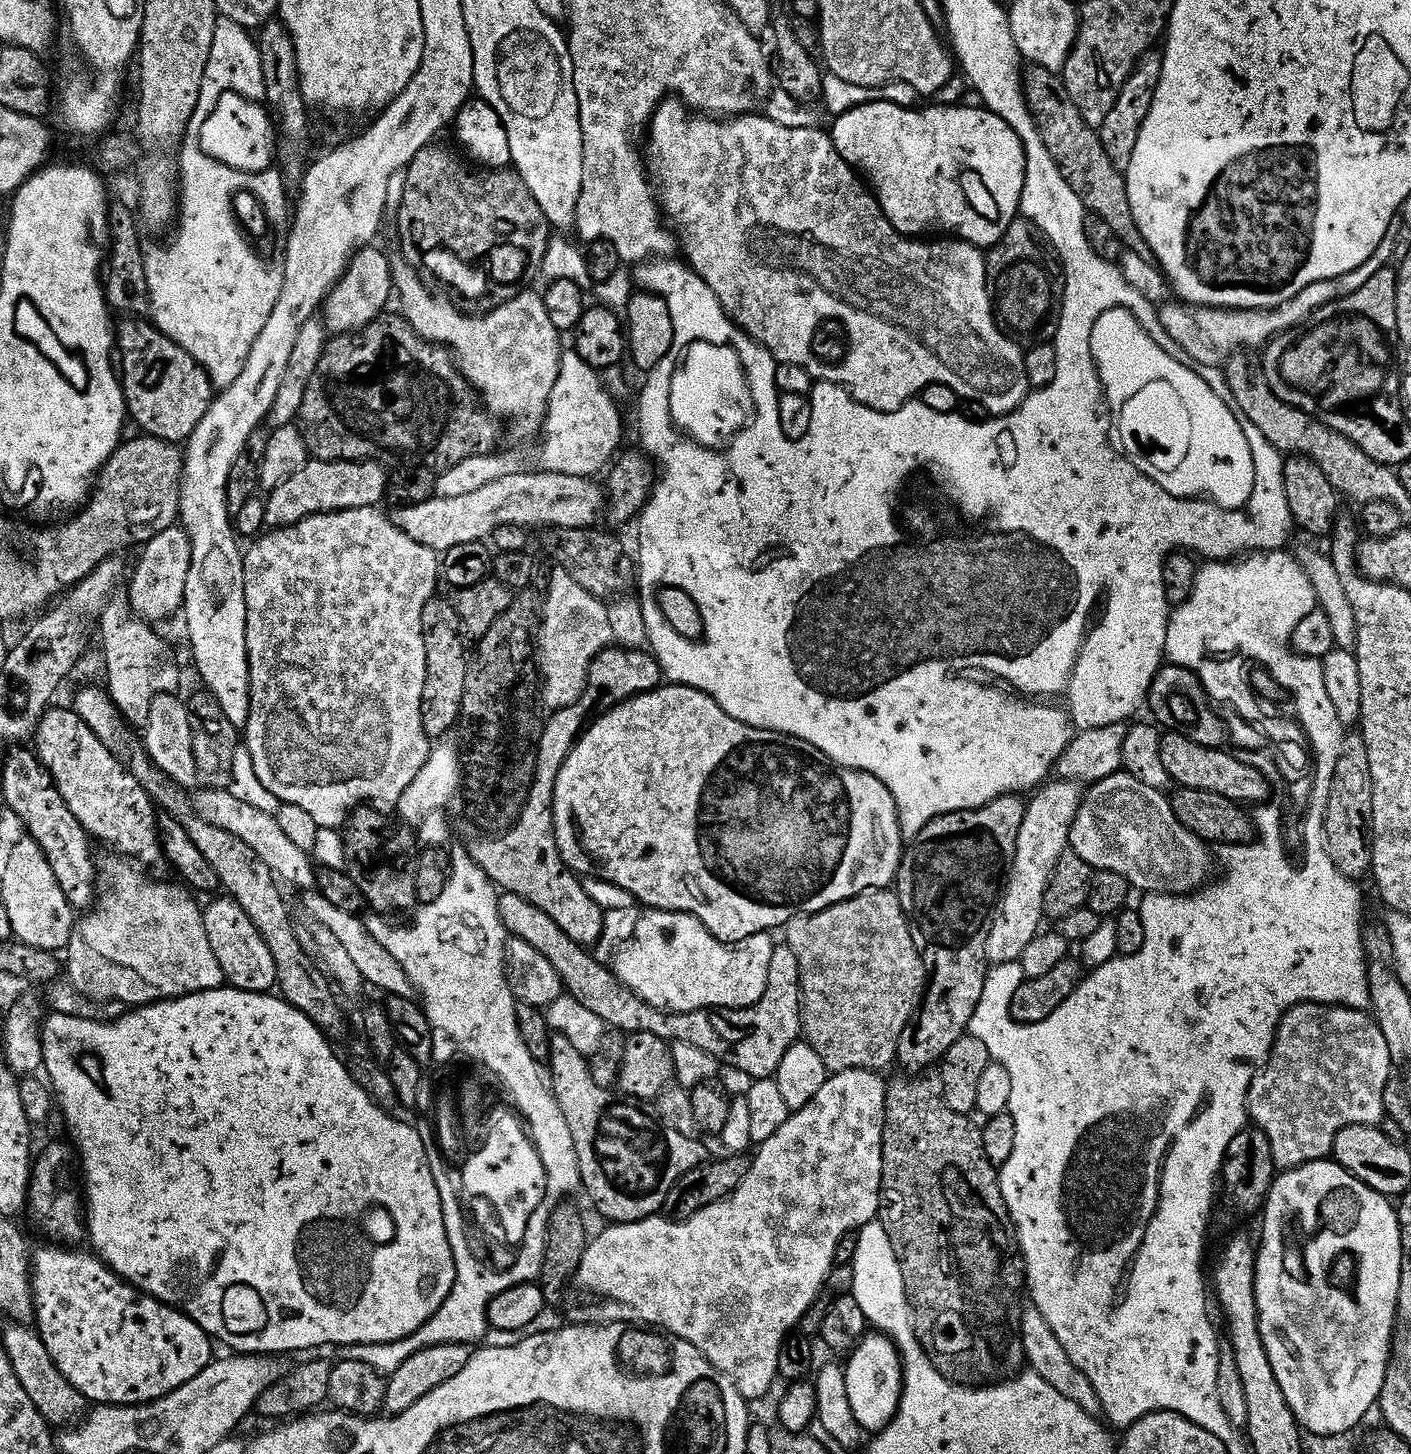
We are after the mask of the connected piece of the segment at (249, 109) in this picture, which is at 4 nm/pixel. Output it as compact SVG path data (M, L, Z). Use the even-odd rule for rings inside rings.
M221 91L220 97L216 100L216 105L211 105L209 117L201 124L200 148L223 164L225 168L233 168L241 174L251 174L263 172L264 169L273 167L272 161L272 132L274 136L274 120L269 109L263 103L248 100L239 96L236 92Z

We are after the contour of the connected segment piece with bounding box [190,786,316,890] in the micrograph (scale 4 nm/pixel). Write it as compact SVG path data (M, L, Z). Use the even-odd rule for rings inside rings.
M203 786L196 792L196 797L191 797L191 807L206 822L212 826L218 826L234 838L242 838L266 866L270 866L273 876L279 878L285 885L293 884L299 890L312 890L316 888L316 868L314 860L309 853L303 852L282 830L278 830L278 822L271 811L263 812L256 804L251 804L248 800L243 800L240 796L235 796L228 786Z

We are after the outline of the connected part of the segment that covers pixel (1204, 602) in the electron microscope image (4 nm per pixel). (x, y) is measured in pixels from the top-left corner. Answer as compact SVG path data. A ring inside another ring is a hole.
M1267 551L1201 563L1187 598L1169 611L1164 635L1165 661L1181 665L1197 643L1203 643L1211 655L1239 655L1269 670L1276 669L1278 654L1288 660L1290 636L1310 604L1290 588L1281 576L1283 572L1284 560L1280 554ZM1218 597L1222 603L1216 600ZM1217 625L1223 628L1216 629Z

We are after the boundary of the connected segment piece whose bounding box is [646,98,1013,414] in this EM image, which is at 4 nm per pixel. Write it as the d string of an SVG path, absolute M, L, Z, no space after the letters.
M665 98L657 104L656 110L652 113L650 123L646 128L646 133L648 132L646 168L650 173L651 179L658 185L658 202L660 206L667 212L667 215L668 212L672 215L673 222L680 227L680 232L684 235L684 252L688 255L688 258L686 258L687 263L690 265L691 270L704 280L706 288L713 292L718 304L724 307L725 312L731 316L733 322L739 325L740 328L743 328L744 331L750 333L759 344L764 344L769 355L774 357L781 365L793 364L794 367L801 368L804 372L809 372L813 376L811 378L813 381L819 382L825 380L845 389L857 404L865 404L867 408L873 408L878 414L898 411L903 404L909 403L928 384L945 384L946 386L950 386L950 390L954 390L957 397L964 399L965 396L966 399L973 400L977 405L981 402L986 402L986 398L992 398L992 380L1004 380L1004 346L1009 344L1013 340L1013 337L1001 331L995 319L990 322L982 322L982 326L974 326L972 324L974 320L970 320L970 314L956 312L950 306L950 302L946 300L944 290L940 286L940 278L936 276L936 272L938 272L938 268L946 268L948 260L946 258L936 258L936 252L940 252L940 256L942 256L942 252L948 252L948 256L950 256L952 254L952 238L932 240L927 244L924 238L909 238L898 232L895 225L884 216L884 211L880 208L880 203L870 191L869 185L858 175L857 169L853 168L851 164L846 163L840 157L838 150L832 144L831 135L825 129L823 132L820 128L814 128L815 126L787 128L778 122L768 119L764 114L759 114L759 116L756 116L757 114L740 114L735 118L696 118L700 120L684 120L684 112L686 113L685 105L676 98Z

